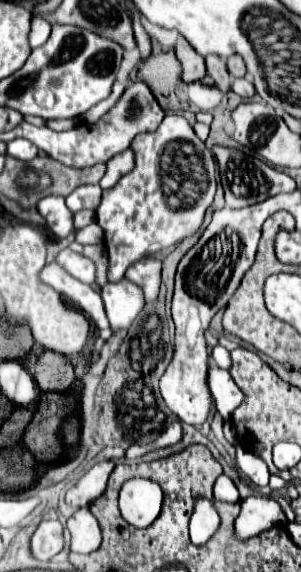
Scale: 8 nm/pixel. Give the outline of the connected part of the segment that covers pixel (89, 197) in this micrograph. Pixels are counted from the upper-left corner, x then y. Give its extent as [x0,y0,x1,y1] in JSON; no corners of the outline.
[66,186,100,212]

